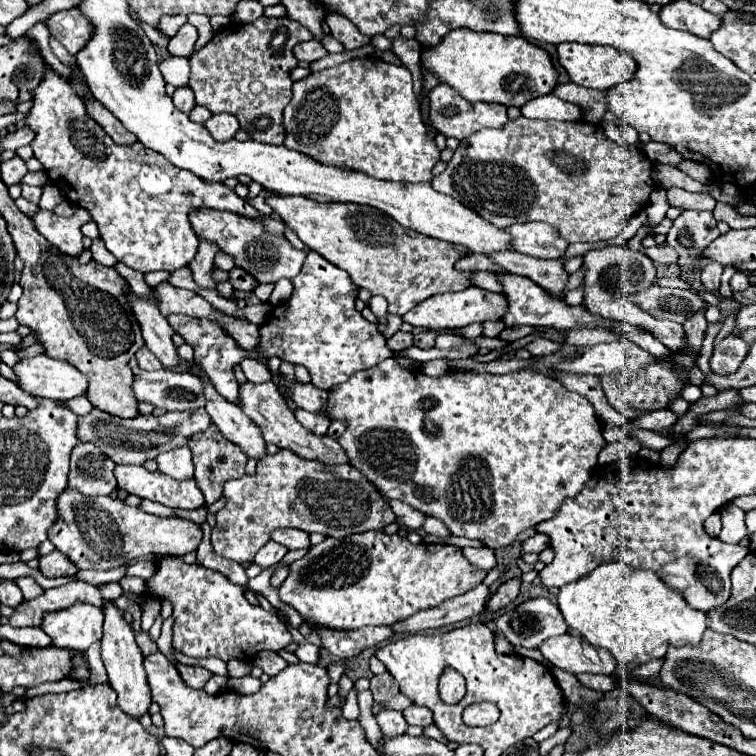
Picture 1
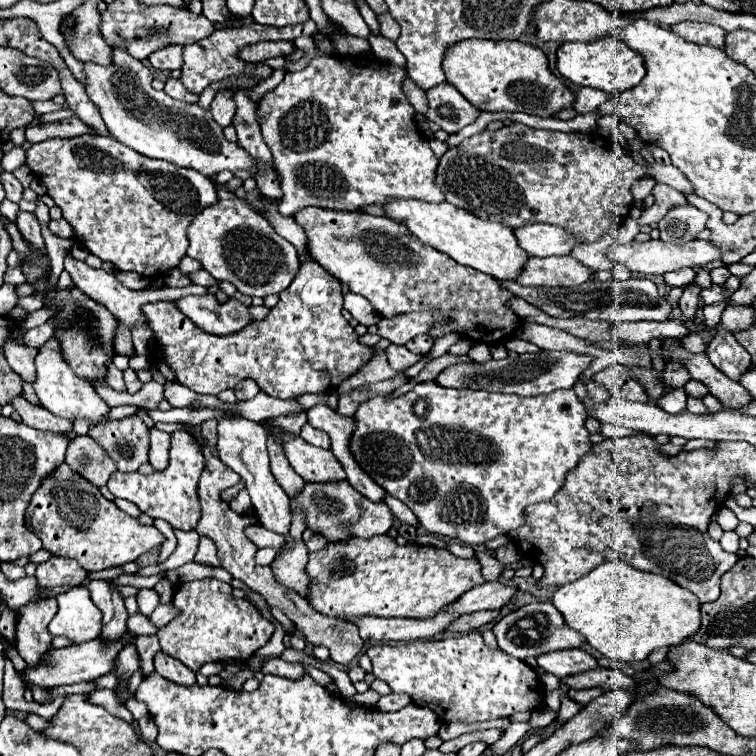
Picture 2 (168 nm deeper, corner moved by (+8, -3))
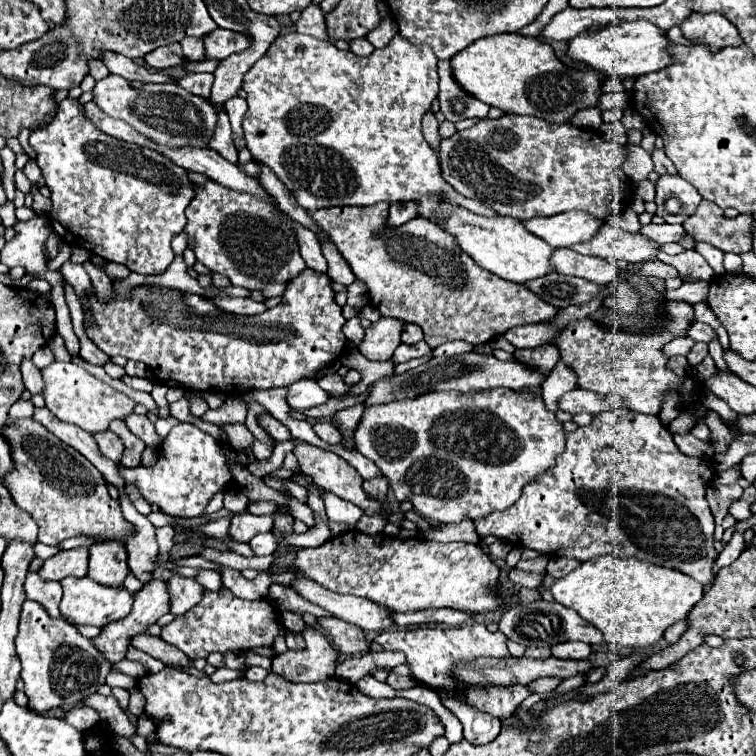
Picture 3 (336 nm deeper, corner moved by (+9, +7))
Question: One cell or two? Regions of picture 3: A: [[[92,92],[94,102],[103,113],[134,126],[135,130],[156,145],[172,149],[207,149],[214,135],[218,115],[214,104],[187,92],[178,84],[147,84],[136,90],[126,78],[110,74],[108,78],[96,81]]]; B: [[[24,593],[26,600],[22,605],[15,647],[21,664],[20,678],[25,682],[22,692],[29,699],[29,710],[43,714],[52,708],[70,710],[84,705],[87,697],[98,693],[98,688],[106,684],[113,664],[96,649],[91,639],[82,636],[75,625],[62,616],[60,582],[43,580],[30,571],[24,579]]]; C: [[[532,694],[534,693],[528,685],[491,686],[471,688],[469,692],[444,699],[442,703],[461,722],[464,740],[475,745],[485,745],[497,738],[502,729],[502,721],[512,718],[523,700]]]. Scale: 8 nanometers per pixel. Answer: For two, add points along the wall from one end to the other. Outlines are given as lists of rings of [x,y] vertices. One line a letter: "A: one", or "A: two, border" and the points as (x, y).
A: one
B: two, border (26, 599), (36, 601), (52, 617), (63, 619)
C: two, border (458, 696), (459, 700), (491, 716), (497, 717), (501, 721)

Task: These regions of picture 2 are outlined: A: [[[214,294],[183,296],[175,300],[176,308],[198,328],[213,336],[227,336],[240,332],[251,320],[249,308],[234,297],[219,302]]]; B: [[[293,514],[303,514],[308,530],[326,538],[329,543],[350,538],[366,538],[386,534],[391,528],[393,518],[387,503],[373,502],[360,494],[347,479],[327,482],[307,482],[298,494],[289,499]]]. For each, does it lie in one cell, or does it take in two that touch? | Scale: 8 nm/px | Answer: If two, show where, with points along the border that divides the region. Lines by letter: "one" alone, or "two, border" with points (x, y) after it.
A: one
B: one

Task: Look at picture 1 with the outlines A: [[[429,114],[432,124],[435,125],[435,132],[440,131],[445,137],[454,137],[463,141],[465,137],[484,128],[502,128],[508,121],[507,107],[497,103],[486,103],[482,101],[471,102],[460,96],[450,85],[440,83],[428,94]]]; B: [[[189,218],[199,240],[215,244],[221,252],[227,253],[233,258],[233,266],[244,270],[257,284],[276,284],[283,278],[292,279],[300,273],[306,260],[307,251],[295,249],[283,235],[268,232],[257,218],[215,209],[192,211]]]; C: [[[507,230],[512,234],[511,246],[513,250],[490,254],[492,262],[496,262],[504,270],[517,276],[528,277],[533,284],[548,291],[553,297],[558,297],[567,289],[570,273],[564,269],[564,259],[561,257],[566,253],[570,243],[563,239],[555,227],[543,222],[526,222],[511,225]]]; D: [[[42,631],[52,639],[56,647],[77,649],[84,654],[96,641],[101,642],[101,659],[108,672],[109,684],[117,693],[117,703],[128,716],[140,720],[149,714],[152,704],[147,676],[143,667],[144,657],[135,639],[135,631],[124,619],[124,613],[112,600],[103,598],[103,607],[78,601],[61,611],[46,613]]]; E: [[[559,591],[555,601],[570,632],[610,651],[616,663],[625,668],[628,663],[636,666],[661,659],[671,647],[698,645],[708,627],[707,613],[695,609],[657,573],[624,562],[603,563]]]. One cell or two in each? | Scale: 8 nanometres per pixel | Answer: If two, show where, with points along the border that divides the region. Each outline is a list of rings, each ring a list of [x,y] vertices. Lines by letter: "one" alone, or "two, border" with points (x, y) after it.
A: one
B: one
C: two, border (513, 250), (539, 258), (560, 258)
D: two, border (102, 608), (104, 620), (102, 623), (101, 639)
E: one

